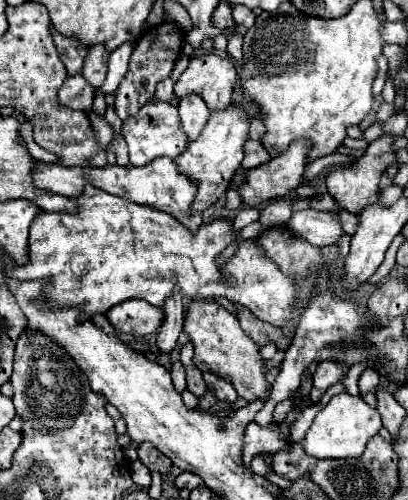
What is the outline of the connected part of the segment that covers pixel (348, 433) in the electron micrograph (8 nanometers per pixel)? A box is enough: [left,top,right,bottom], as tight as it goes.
[303,393,381,459]

